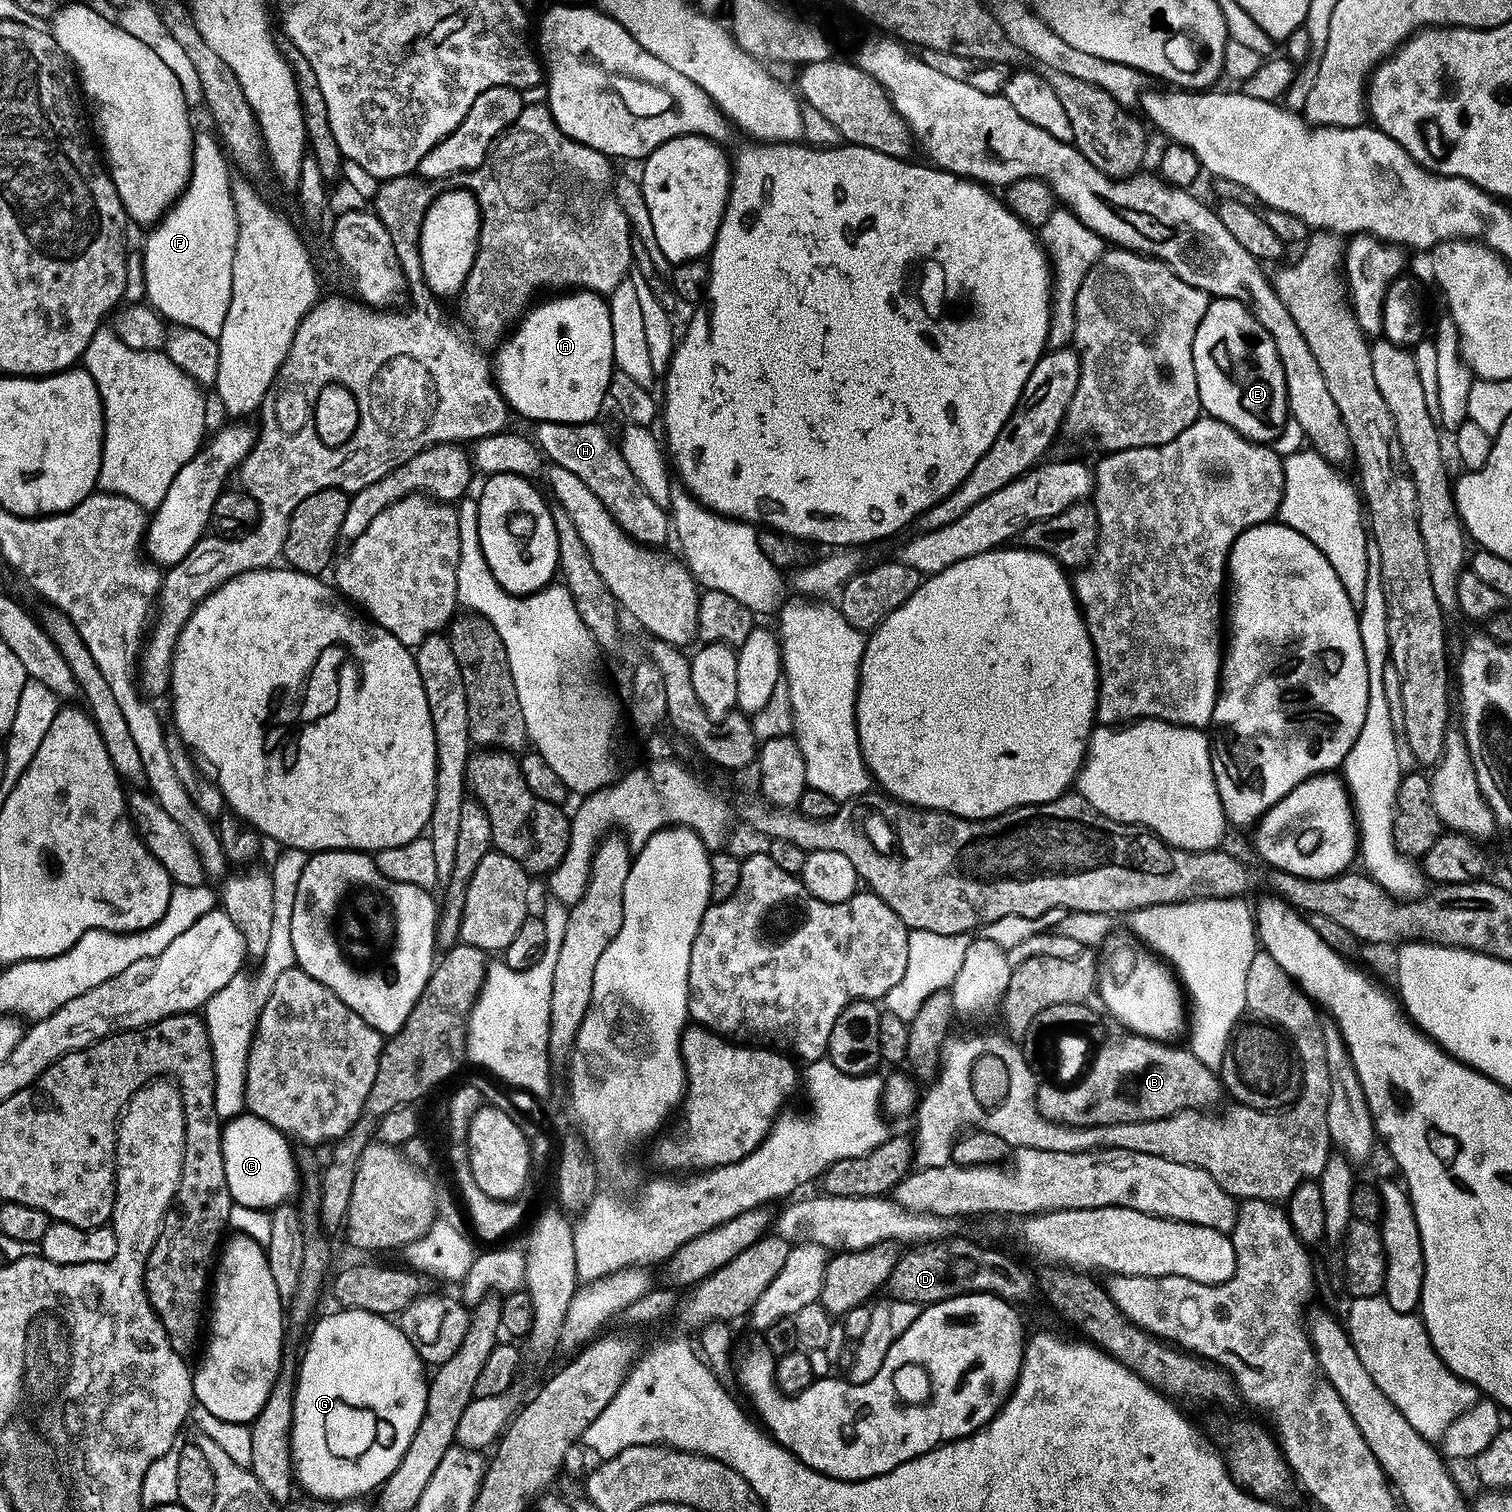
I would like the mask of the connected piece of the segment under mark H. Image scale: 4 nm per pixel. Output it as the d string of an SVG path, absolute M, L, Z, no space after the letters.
M541 420L535 425L536 436L534 435L534 440L540 452L552 464L570 470L570 474L578 474L578 478L582 478L582 482L586 482L586 486L598 496L602 506L606 506L606 510L615 518L622 531L632 537L637 544L664 546L664 543L670 540L670 516L665 505L654 502L654 498L650 498L650 494L646 494L646 490L642 490L642 486L638 486L638 478L634 478L634 474L630 474L630 466L626 466L617 441L613 437L611 440L607 430L599 428L598 425L599 423L596 422L591 424L559 424L558 422Z

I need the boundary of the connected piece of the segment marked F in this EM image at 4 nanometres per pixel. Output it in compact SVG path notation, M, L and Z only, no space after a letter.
M197 131L192 137L192 173L188 176L188 185L180 193L180 199L160 217L158 223L151 229L152 232L142 244L144 254L145 292L147 303L160 313L165 321L172 324L190 326L194 330L202 330L207 336L220 337L222 322L226 322L226 310L230 310L230 290L232 289L232 267L234 266L234 250L236 249L236 215L234 214L234 198L232 197L233 177L230 172L230 161L217 137L211 131Z

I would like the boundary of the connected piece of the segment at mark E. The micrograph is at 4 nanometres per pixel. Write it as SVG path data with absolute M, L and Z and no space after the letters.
M1219 298L1213 299L1208 305L1206 314L1202 318L1202 322L1198 326L1198 334L1194 334L1194 374L1198 378L1198 398L1200 399L1200 407L1213 420L1220 420L1226 426L1230 426L1235 432L1239 432L1245 440L1255 442L1257 445L1266 445L1274 441L1280 431L1283 430L1284 424L1290 418L1288 411L1288 390L1286 388L1286 378L1282 362L1278 358L1278 350L1274 338L1270 338L1270 334L1266 332L1264 327L1252 317L1252 311L1247 308L1242 302L1237 300L1222 300Z

